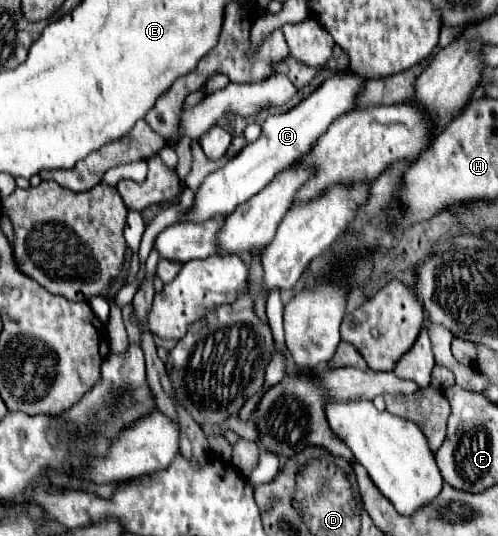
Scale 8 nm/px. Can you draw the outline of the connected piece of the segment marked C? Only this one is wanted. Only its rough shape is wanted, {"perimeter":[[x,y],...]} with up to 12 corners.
{"perimeter":[[335,74],[195,192],[181,222],[231,214],[341,114],[363,78]]}

